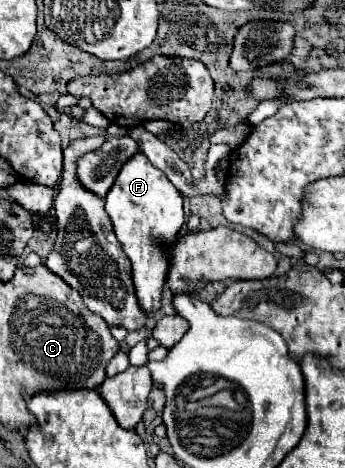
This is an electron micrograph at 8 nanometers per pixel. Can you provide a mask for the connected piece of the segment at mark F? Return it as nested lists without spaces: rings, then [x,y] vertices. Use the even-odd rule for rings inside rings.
[[[138,154],[122,166],[104,200],[106,212],[114,224],[116,238],[132,262],[132,280],[138,304],[146,316],[152,316],[156,310],[160,310],[164,278],[168,270],[166,246],[176,240],[184,224],[182,194],[174,188],[162,170],[152,166],[144,154]]]

